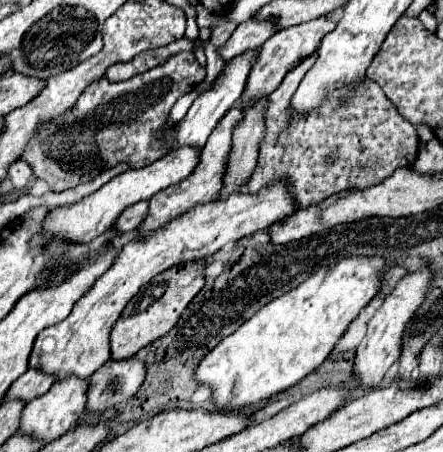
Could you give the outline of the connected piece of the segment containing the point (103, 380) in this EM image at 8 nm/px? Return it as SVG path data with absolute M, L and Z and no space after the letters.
M131 356L127 360L109 360L97 374L91 376L91 388L87 392L87 410L103 412L135 396L145 380L147 366L143 360Z

